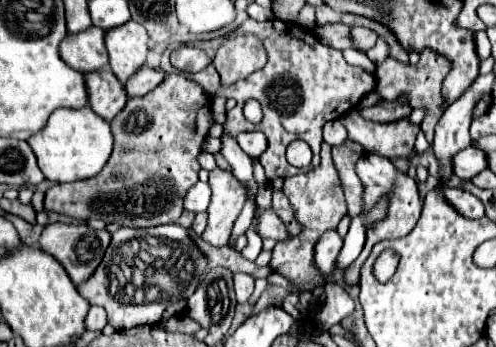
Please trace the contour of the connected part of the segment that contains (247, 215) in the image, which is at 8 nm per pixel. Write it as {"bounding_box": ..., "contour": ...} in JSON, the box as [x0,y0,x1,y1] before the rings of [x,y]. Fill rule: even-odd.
{"bounding_box":[228,182,254,249],"contour":[[[241,182],[241,184],[246,191],[247,199],[240,215],[234,223],[233,229],[230,234],[228,246],[232,249],[234,249],[234,243],[236,238],[238,238],[240,235],[245,234],[246,230],[251,225],[254,215],[254,206],[249,199],[249,188],[245,182]]]}

